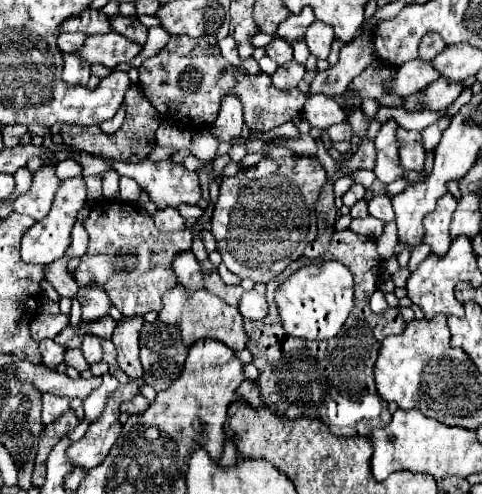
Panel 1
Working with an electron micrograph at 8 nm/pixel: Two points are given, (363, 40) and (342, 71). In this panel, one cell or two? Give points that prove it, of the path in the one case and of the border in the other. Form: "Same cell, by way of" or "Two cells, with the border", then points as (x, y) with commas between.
Same cell, by way of (354, 56)

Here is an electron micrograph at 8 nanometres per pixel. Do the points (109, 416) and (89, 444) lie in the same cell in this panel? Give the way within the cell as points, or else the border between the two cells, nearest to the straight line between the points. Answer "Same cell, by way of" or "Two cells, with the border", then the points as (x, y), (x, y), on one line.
Same cell, by way of (97, 428)

